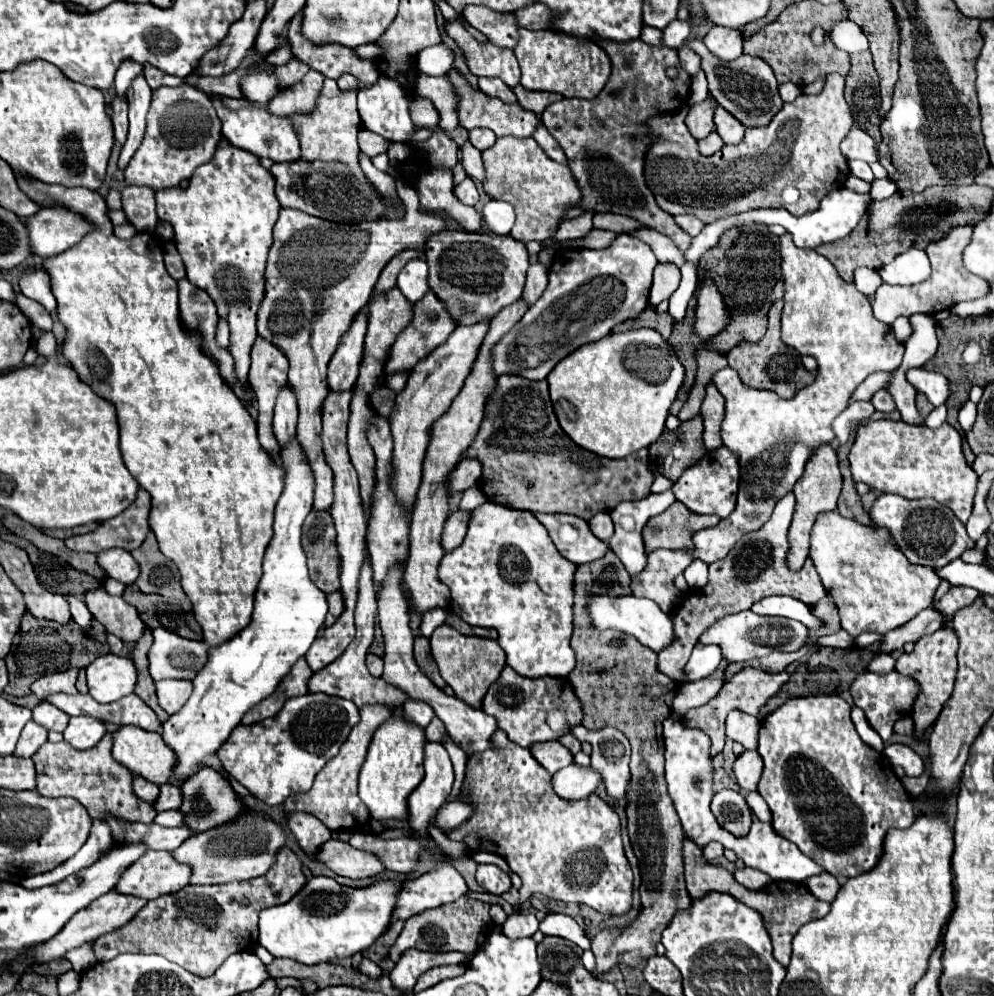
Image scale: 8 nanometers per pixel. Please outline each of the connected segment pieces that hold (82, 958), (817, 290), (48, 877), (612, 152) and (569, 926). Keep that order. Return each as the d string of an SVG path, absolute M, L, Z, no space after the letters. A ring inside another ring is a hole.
M92 943L82 945L78 949L72 949L70 953L66 953L66 959L72 963L72 967L74 967L76 973L84 973L86 969L90 969L96 963L94 951L92 951Z
M784 233L780 237L780 255L782 255L782 275L784 275L782 341L786 345L794 347L800 355L812 355L818 361L818 377L812 385L800 389L794 399L786 401L772 391L746 387L732 367L726 367L714 375L712 383L726 397L726 417L722 423L722 441L730 451L736 453L738 463L740 463L738 505L732 511L732 515L726 517L716 527L702 529L702 531L694 533L694 545L696 545L694 553L686 555L684 551L658 549L658 551L652 551L648 555L646 569L642 569L642 573L632 577L630 589L632 589L634 597L652 599L658 607L672 609L680 601L680 591L674 587L674 577L680 575L694 559L702 559L706 563L714 563L718 559L724 559L742 535L760 529L770 519L776 499L780 499L784 493L790 493L794 483L802 477L804 465L812 457L812 453L818 447L834 441L834 433L830 429L830 423L842 409L846 409L856 387L870 373L894 371L902 363L904 345L896 341L890 325L878 321L872 315L872 307L870 307L868 297L864 293L860 293L854 285L850 285L842 277L838 277L838 271L834 269L834 265L830 261L826 261L826 257L822 257L814 249L798 249L788 233Z
M94 821L88 841L84 843L84 847L82 847L74 857L70 857L68 861L64 861L62 865L58 865L58 867L52 869L50 873L40 873L40 875L26 877L26 879L22 881L22 885L28 887L28 889L36 889L36 887L44 887L44 885L50 885L50 883L58 883L58 881L62 881L62 879L66 879L68 875L80 871L82 867L90 867L90 865L92 865L94 861L98 861L110 847L112 847L110 827L108 827L106 823L102 823L102 821Z
M642 39L626 43L600 41L600 47L612 59L612 77L606 83L604 91L590 101L562 99L558 103L552 103L542 113L542 123L564 149L568 157L568 167L578 179L584 195L580 207L584 207L586 211L610 211L628 215L648 225L648 229L656 229L658 233L670 237L680 251L686 251L692 237L702 231L704 223L694 215L672 217L656 205L652 191L646 187L642 171L644 153L650 145L650 135L646 133L642 123L658 113L668 113L684 107L688 103L686 83L690 87L690 77L686 81L686 71L678 69L680 63L676 49L652 47L646 45ZM668 67L678 69L676 79L670 79L666 75Z
M548 913L540 921L540 931L544 935L556 935L556 937L568 939L568 941L576 943L582 949L590 949L590 939L584 935L580 925L572 917L564 915L564 913Z

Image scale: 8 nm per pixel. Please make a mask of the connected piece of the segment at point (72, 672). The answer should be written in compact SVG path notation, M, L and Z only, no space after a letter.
M68 669L68 671L62 671L62 673L50 673L50 675L44 675L40 677L38 681L32 683L32 693L44 701L48 695L54 695L54 693L78 693L74 683L76 683L76 675L78 675L78 669Z

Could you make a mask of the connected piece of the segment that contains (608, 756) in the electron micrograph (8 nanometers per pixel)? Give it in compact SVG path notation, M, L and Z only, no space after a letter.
M574 725L570 733L578 741L588 741L592 745L592 769L602 773L606 791L614 799L626 799L626 789L630 787L630 743L628 739L612 729L588 731L582 725Z

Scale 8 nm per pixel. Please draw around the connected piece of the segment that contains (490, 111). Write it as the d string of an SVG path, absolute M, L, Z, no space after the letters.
M450 69L448 79L454 87L454 93L458 95L458 121L464 129L474 129L474 127L488 127L492 129L498 137L504 135L512 135L512 137L532 137L534 129L538 129L540 119L536 113L530 113L528 109L522 109L518 103L502 103L498 101L498 97L486 97L480 89L472 89L472 85L468 83L468 79L458 71L458 69Z

